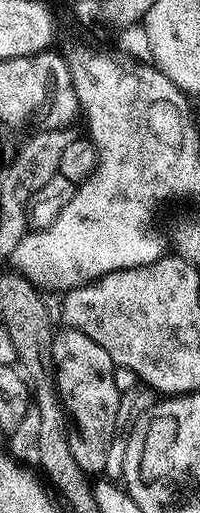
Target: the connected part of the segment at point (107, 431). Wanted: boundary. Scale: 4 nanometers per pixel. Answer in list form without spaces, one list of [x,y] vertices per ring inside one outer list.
[[[63,328],[55,332],[52,343],[54,360],[54,386],[66,408],[66,416],[72,426],[70,450],[72,459],[87,475],[105,474],[110,445],[116,440],[116,411],[120,411],[123,390],[118,389],[118,377],[112,355],[100,347],[84,331]]]

